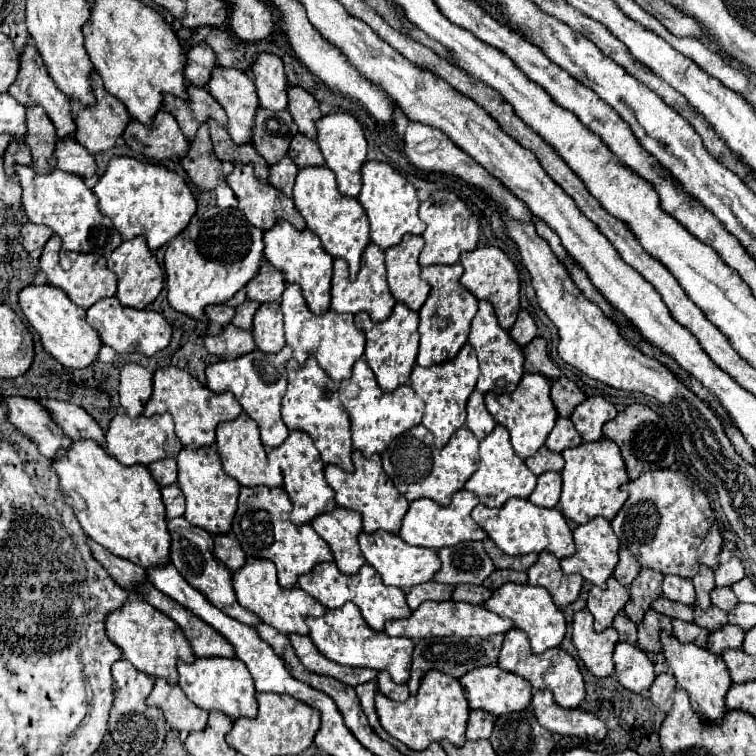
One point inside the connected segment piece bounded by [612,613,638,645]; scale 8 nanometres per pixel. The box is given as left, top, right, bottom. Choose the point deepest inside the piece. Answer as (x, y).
(626, 629)

